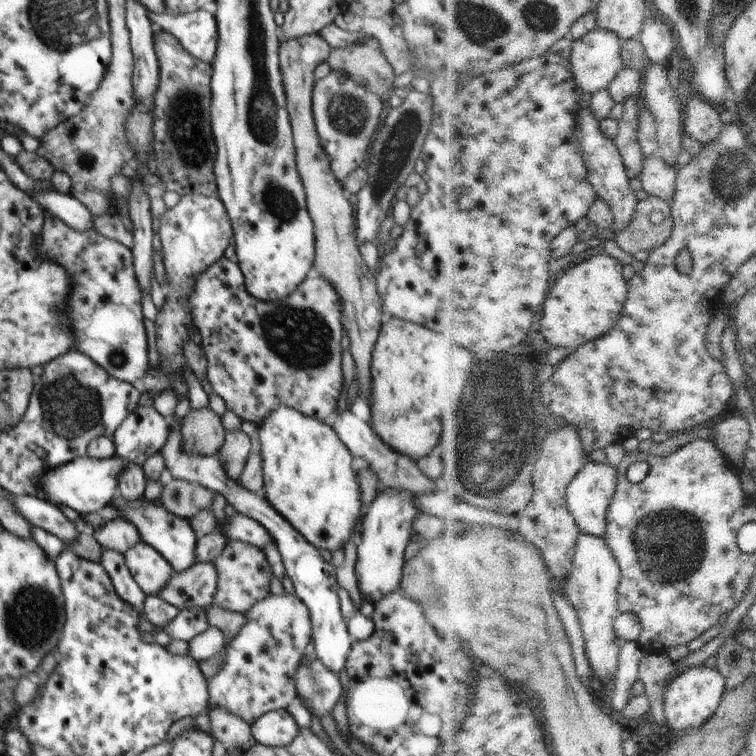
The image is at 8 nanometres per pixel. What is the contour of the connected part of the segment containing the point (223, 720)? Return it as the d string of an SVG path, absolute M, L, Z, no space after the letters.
M212 708L209 710L210 732L212 736L222 742L227 749L246 749L254 742L251 724L244 722L242 718L224 710L224 708Z

